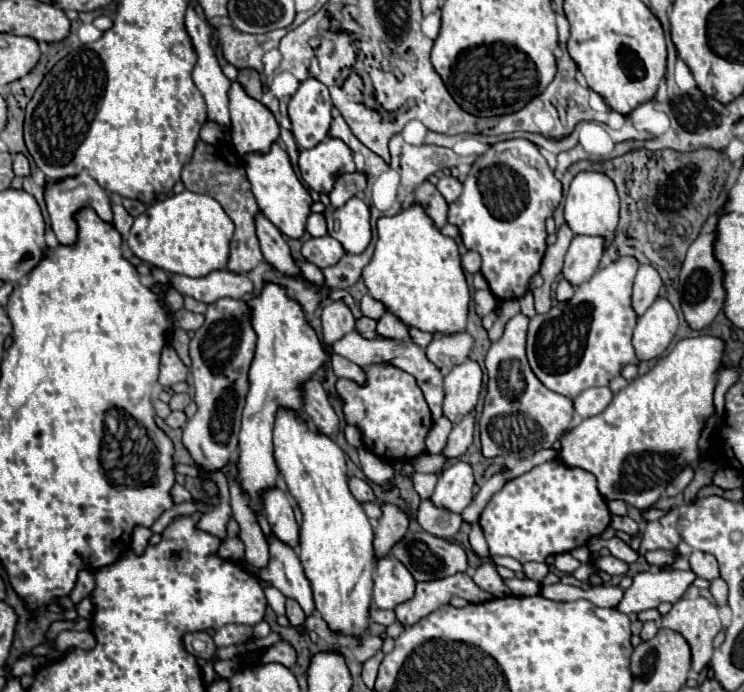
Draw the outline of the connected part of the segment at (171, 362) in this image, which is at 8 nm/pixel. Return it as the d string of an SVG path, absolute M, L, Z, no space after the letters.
M165 345L163 355L161 355L161 373L159 373L159 383L169 389L171 385L187 381L187 367L181 363L177 353L173 351L171 345Z

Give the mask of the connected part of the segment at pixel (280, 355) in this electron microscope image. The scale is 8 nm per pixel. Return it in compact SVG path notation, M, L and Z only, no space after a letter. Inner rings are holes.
M267 283L261 295L247 301L253 311L253 329L257 333L257 351L249 371L249 393L243 409L239 433L239 483L251 497L251 505L261 503L261 491L277 485L277 465L273 457L273 423L279 407L301 409L301 385L329 361L325 345L305 321L303 309L297 301L289 299L285 289Z

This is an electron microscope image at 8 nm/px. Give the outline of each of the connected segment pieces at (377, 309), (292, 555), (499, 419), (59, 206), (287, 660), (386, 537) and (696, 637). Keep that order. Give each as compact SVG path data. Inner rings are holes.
M367 293L367 295L363 295L363 299L361 299L361 313L363 315L367 315L367 317L373 317L373 319L379 319L381 315L383 315L383 303L379 303L377 299L371 299L371 295Z
M269 535L267 543L271 557L267 567L259 569L259 579L277 587L285 597L293 597L295 601L299 601L307 615L313 613L313 591L303 573L297 551L287 543L275 539L275 535Z
M515 315L499 341L495 341L485 357L489 373L487 399L483 407L481 445L485 457L527 459L543 447L553 447L557 437L571 425L573 403L569 397L547 389L531 371L525 357L525 335L529 317Z
M83 173L83 175L77 175L77 177L67 177L67 179L61 179L61 181L51 181L45 185L45 205L47 205L47 213L49 213L49 219L51 219L51 227L59 239L59 243L63 245L71 245L75 243L77 239L77 223L73 219L73 213L79 211L81 207L91 207L97 211L97 215L103 219L103 221L111 221L113 219L113 213L111 213L111 203L109 203L109 197L105 193L103 187L99 187L99 183Z
M277 641L275 645L267 647L267 651L261 655L261 663L281 663L285 667L293 667L295 651L287 641Z
M383 505L381 509L383 509L383 515L375 529L375 553L379 557L385 557L391 551L391 547L405 537L409 519L407 519L407 513L395 505Z
M681 597L673 609L663 615L661 627L673 629L685 637L691 647L691 669L701 673L711 659L713 639L723 629L719 609L705 597Z

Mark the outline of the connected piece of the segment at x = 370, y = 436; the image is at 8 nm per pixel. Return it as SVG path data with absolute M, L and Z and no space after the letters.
M373 363L371 367L363 367L363 373L367 375L367 383L363 385L351 383L351 379L337 379L335 383L347 425L355 425L361 431L365 447L389 465L423 455L423 439L433 419L415 377L399 371L393 363Z

